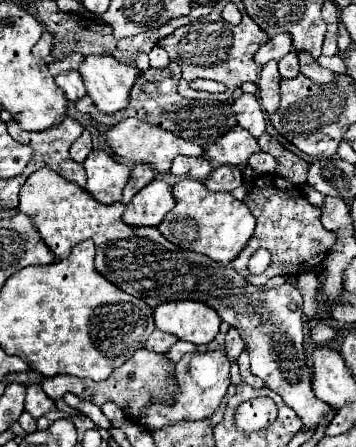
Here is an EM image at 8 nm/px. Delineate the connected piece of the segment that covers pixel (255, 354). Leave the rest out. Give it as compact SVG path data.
M41 168L27 178L19 192L19 210L31 216L43 242L57 258L67 258L75 244L91 238L97 250L95 268L127 294L143 298L151 308L171 300L201 300L215 308L221 320L239 328L251 356L251 372L297 412L303 420L303 430L333 416L333 408L321 402L311 388L313 374L305 364L303 298L297 290L297 278L263 292L247 284L231 266L225 268L205 254L177 248L153 226L123 224L121 202L103 206L85 188L63 180L51 168Z

